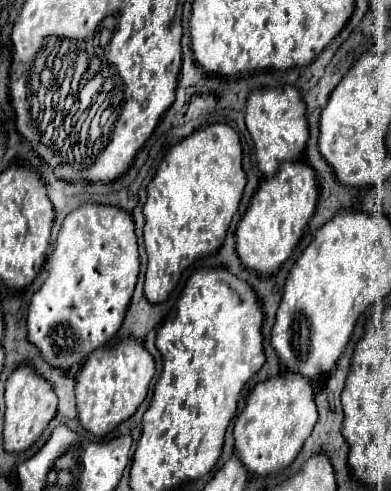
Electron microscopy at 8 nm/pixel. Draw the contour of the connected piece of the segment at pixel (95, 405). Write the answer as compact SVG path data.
M125 339L123 343L119 343L113 349L97 349L97 351L93 351L89 355L89 359L85 361L85 365L81 367L81 371L77 375L77 385L75 385L77 419L79 419L81 427L85 431L93 433L95 437L105 437L117 425L127 421L137 411L137 407L143 403L143 399L147 397L153 373L155 373L155 361L149 355L149 351L143 347L143 343L139 343L137 339Z

